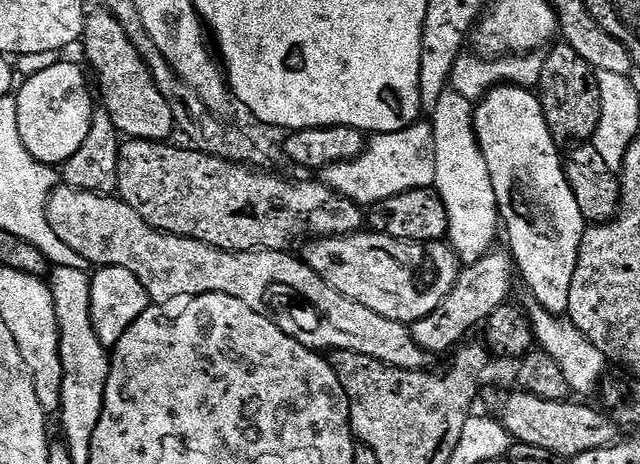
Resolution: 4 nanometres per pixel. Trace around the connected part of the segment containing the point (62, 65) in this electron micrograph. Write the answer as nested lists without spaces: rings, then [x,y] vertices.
[[[58,59],[55,67],[47,67],[47,71],[39,71],[39,75],[24,78],[25,86],[16,90],[19,135],[33,158],[45,165],[64,166],[65,161],[83,147],[83,139],[87,139],[87,131],[91,131],[95,97],[89,94],[86,70],[82,69],[65,59]]]

